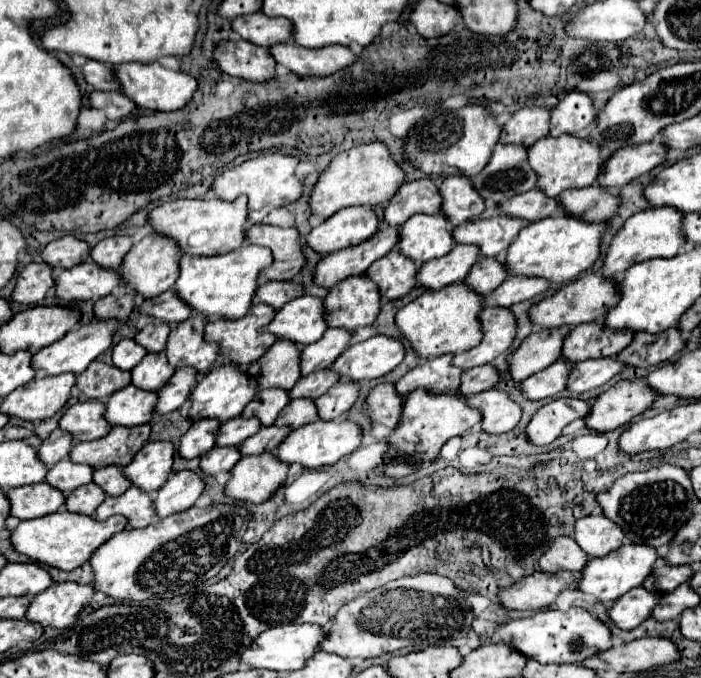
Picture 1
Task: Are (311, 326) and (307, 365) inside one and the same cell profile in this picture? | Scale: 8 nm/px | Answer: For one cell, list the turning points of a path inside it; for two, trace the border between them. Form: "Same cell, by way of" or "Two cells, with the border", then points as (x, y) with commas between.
Two cells, with the border (300, 348), (308, 346), (309, 344), (314, 344), (315, 342), (317, 342), (317, 340), (320, 340), (323, 337), (325, 330), (328, 330), (328, 328)

